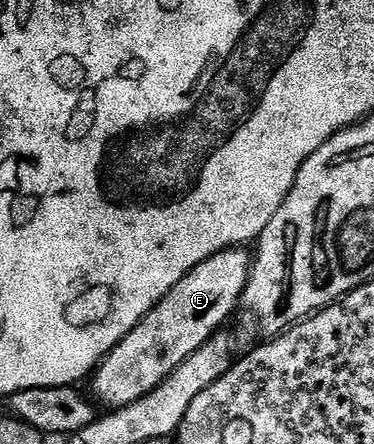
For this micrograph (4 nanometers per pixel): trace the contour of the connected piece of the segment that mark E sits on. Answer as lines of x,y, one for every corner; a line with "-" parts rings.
229,248
202,260
202,264
182,276
182,280
162,296
160,303
96,367
90,378
91,397
101,407
119,408
154,392
158,384
166,381
191,354
211,340
232,313
232,317
237,313
252,271
252,260
253,255
247,249

